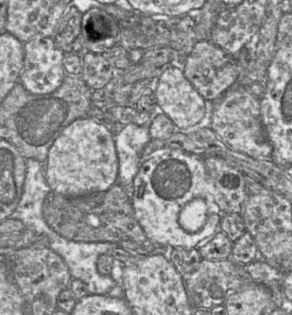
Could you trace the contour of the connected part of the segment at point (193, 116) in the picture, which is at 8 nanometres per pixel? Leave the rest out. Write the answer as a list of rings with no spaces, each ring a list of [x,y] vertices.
[[[168,67],[164,70],[154,94],[158,106],[177,129],[196,125],[206,113],[204,98],[179,68]]]

